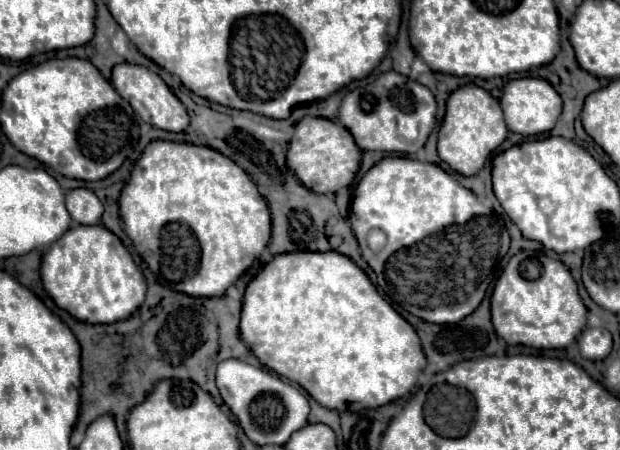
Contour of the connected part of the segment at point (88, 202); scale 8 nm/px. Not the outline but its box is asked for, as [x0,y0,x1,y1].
[65,188,103,226]

